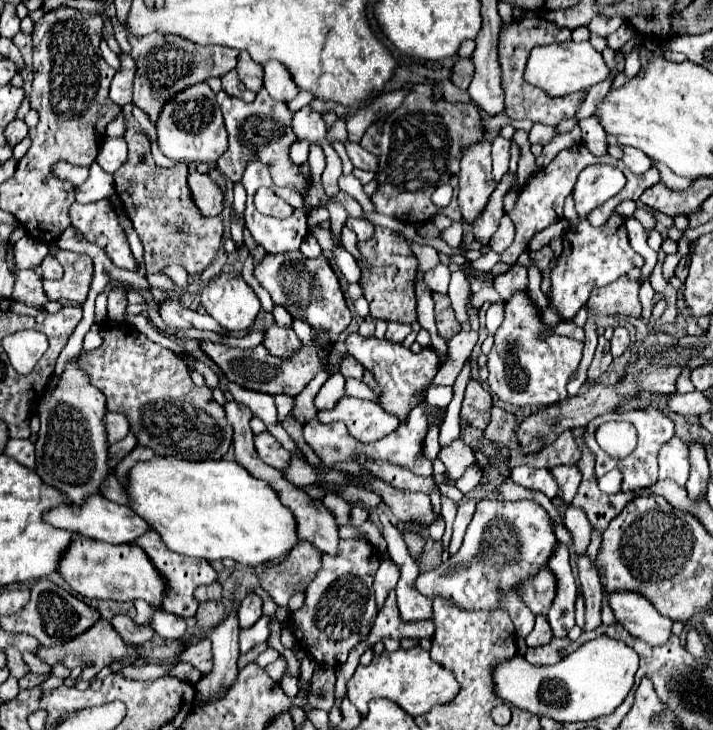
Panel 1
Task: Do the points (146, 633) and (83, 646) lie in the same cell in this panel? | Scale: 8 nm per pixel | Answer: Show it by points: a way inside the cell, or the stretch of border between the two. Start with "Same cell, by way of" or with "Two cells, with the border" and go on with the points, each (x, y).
Two cells, with the border (109, 619), (111, 626), (114, 628), (114, 631), (117, 631), (121, 635), (122, 641), (125, 641), (127, 644), (130, 644), (131, 646), (138, 647)

